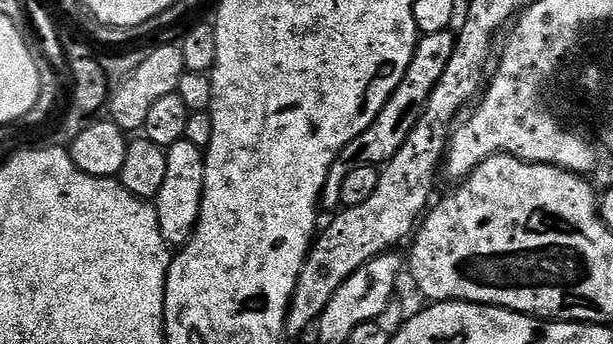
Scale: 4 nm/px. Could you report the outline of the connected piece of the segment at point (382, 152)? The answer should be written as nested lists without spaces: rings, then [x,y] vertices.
[[[450,29],[419,36],[418,46],[412,55],[412,63],[408,63],[404,79],[400,79],[396,91],[392,91],[380,115],[376,115],[373,123],[360,135],[356,135],[356,139],[352,139],[352,143],[348,143],[348,147],[344,147],[344,151],[340,151],[340,155],[332,163],[320,202],[323,210],[334,211],[342,205],[340,187],[344,179],[348,179],[348,171],[352,171],[354,166],[381,167],[392,159],[392,155],[396,155],[396,151],[400,151],[400,147],[404,147],[404,139],[408,139],[412,127],[416,127],[416,119],[420,119],[422,108],[428,103],[436,83],[440,83],[440,75],[444,75],[444,67],[448,67],[448,59],[452,59],[455,40],[455,34]]]

